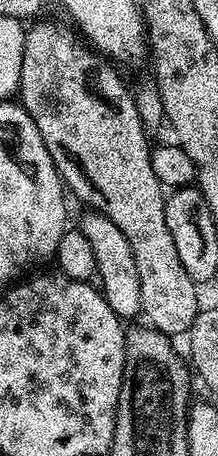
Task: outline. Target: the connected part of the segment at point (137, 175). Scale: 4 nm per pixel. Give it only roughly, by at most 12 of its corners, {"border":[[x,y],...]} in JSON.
{"border":[[24,33],[19,102],[65,188],[122,229],[156,331],[202,310],[119,70]]}

